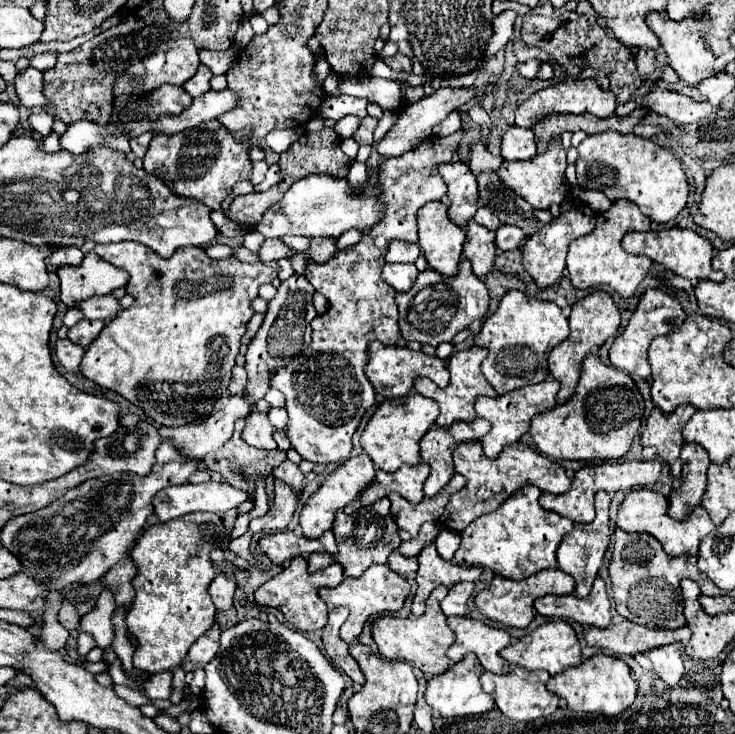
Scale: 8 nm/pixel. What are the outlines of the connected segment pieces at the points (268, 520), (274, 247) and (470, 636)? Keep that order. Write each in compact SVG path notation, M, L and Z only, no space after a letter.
M273 478L273 504L265 516L253 522L253 528L259 526L259 530L285 530L293 518L297 500L299 492L295 492L283 480Z
M265 240L259 256L263 262L271 262L271 260L281 260L281 258L291 258L293 250L283 242L283 240Z
M451 616L447 618L447 626L455 632L455 642L447 650L451 662L459 662L465 654L473 652L481 666L493 674L503 676L511 670L507 660L499 656L499 652L511 644L509 632L487 626L469 616Z

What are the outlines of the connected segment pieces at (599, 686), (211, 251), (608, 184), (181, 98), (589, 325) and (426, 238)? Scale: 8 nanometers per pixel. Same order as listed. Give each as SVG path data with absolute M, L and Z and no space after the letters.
M595 654L583 660L579 668L567 668L567 672L551 676L551 680L547 682L547 690L565 698L567 706L573 712L601 712L603 716L617 716L635 702L637 684L631 678L631 670L623 660L607 654Z
M211 244L211 246L207 246L205 250L207 250L207 254L209 254L211 258L215 258L215 260L219 260L219 258L233 258L233 256L235 256L235 248L231 248L231 246L227 246L227 244Z
M607 130L603 134L587 136L577 146L577 152L577 180L585 190L599 190L611 200L627 198L655 222L671 222L687 204L689 182L681 162L647 138Z
M163 84L145 96L117 96L111 104L109 124L135 138L149 132L159 116L181 114L191 100L183 88L171 84Z
M593 292L593 294L587 294L585 298L581 298L577 304L571 306L571 316L569 316L569 328L571 328L571 334L567 340L563 340L555 350L551 350L551 356L549 356L549 372L553 374L553 378L559 380L561 384L561 390L557 394L557 404L565 404L573 392L575 392L575 386L579 382L579 374L581 374L581 362L583 358L601 348L603 342L611 336L617 334L619 330L619 310L613 302L613 298L607 294L607 292Z
M427 202L417 212L419 246L433 270L443 276L455 276L461 262L465 230L451 224L445 202Z

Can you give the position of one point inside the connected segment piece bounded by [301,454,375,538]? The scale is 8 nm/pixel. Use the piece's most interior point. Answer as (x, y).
(342, 486)

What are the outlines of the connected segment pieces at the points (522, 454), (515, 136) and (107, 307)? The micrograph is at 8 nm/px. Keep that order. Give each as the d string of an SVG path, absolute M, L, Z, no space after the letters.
M463 442L455 448L453 462L455 462L455 472L465 476L467 484L465 488L461 488L449 498L445 512L441 514L441 524L447 530L455 530L455 532L463 532L481 514L489 514L497 510L515 490L527 484L533 484L541 492L551 492L551 494L563 494L571 488L571 480L565 476L565 470L561 464L549 460L547 456L535 452L533 448L521 442L505 446L501 450L501 456L497 456L497 460L489 460L483 454L479 442Z
M511 126L503 134L501 156L503 156L503 160L531 160L531 158L535 158L537 146L535 146L533 130L523 130L519 126Z
M107 294L107 296L91 296L83 302L77 304L77 308L83 312L83 318L99 318L99 320L105 320L105 318L111 318L119 312L119 302Z

